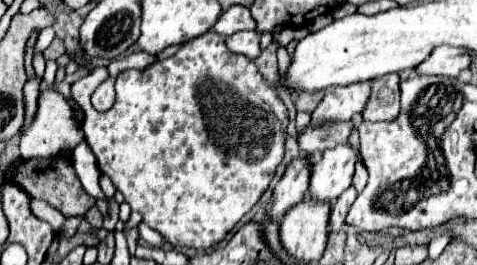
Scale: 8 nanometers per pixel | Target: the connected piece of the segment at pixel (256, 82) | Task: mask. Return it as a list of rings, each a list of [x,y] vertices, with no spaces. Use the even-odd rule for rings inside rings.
[[[214,30],[192,38],[190,42],[182,44],[180,50],[166,60],[158,60],[152,66],[144,68],[144,70],[124,70],[116,76],[116,102],[108,112],[98,112],[90,98],[94,94],[94,90],[108,78],[108,70],[104,66],[96,68],[94,72],[90,72],[88,76],[80,78],[78,82],[72,84],[72,98],[80,104],[80,108],[84,110],[84,122],[82,122],[82,130],[86,134],[86,142],[92,148],[98,168],[102,174],[110,176],[110,180],[114,182],[114,186],[124,194],[124,200],[130,204],[132,210],[142,214],[142,222],[148,224],[152,230],[158,230],[160,234],[164,234],[166,242],[172,246],[190,246],[190,248],[210,248],[216,242],[220,242],[234,226],[236,222],[260,200],[260,196],[268,190],[278,164],[284,158],[284,142],[286,142],[286,126],[288,126],[288,110],[282,104],[282,100],[278,98],[278,94],[274,94],[274,90],[270,90],[270,86],[266,86],[266,80],[262,78],[262,74],[258,72],[258,68],[254,66],[254,62],[242,54],[234,54],[230,50],[226,50],[224,44],[224,36],[216,34]]]

